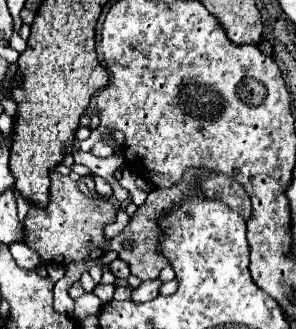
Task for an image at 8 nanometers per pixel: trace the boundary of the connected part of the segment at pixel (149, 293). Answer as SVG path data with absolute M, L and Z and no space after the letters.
M148 280L148 282L142 282L136 290L132 290L130 300L136 302L136 304L140 304L140 302L148 302L148 300L152 300L152 298L158 296L160 286L162 286L160 280Z

